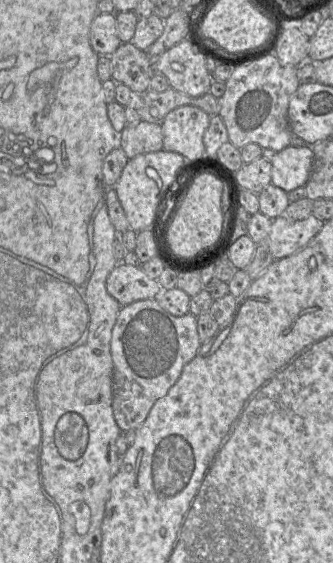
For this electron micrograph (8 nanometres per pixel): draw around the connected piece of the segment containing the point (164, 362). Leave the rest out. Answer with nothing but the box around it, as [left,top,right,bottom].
[110,299,201,431]

